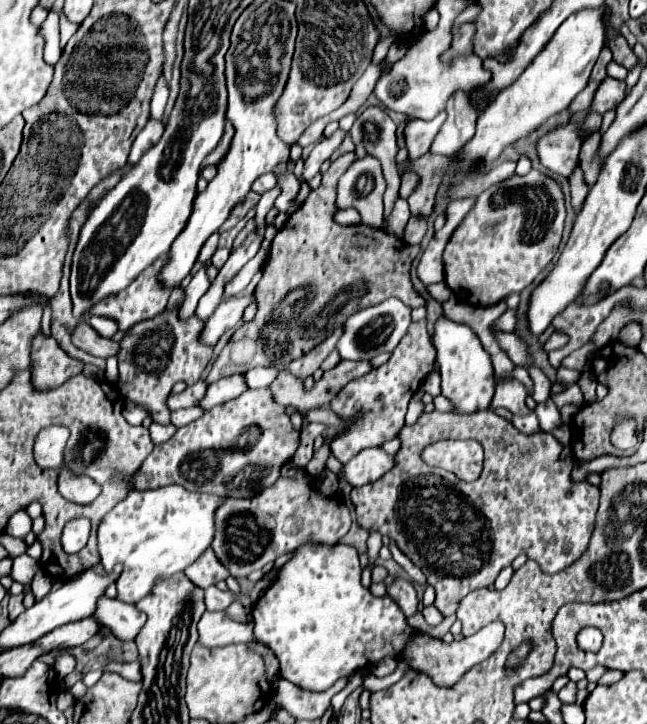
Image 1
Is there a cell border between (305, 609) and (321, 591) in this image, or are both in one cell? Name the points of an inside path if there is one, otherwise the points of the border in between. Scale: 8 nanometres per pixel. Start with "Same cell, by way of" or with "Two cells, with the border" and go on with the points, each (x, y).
Same cell, by way of (313, 602)

